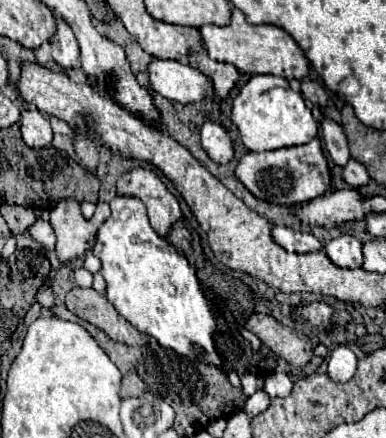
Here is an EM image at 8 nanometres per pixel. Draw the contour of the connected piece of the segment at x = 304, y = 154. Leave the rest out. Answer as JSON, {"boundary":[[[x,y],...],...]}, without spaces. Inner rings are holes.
{"boundary":[[[312,138],[308,144],[302,146],[290,146],[290,148],[268,150],[268,152],[248,152],[240,158],[236,166],[236,176],[254,196],[282,206],[302,204],[306,200],[330,192],[328,158],[318,138]]]}

